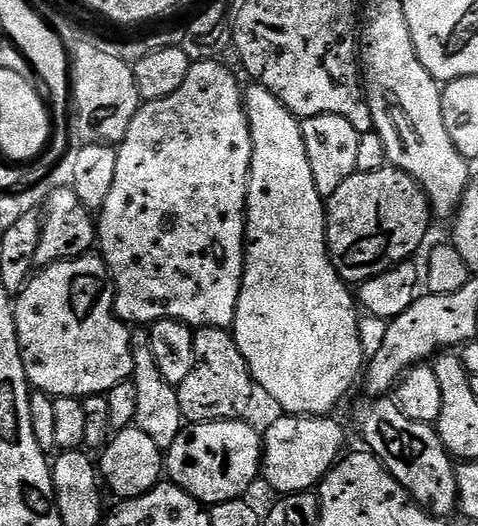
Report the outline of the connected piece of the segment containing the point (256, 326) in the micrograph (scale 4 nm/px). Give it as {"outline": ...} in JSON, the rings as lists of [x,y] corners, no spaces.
{"outline":[[[253,83],[252,89],[244,92],[244,109],[248,115],[248,125],[252,128],[252,173],[248,179],[248,206],[246,209],[246,247],[244,249],[244,281],[240,287],[240,297],[236,307],[234,339],[242,358],[246,358],[252,379],[260,388],[290,416],[326,416],[332,407],[347,394],[356,379],[361,379],[366,357],[362,350],[360,337],[360,318],[358,300],[353,289],[336,273],[328,253],[328,226],[326,223],[326,204],[314,186],[314,173],[310,170],[310,158],[306,156],[306,142],[302,142],[301,121],[270,90],[261,84]]]}

